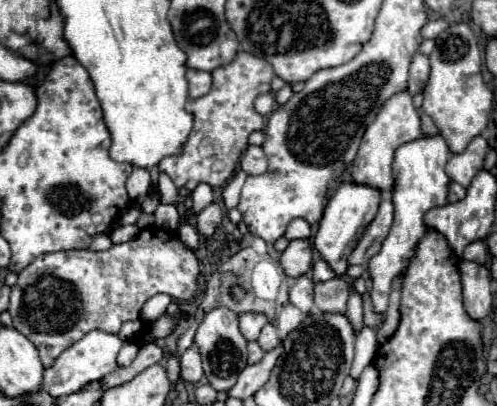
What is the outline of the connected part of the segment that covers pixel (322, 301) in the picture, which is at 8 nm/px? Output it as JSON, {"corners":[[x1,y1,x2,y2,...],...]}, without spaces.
{"corners":[[341,278,319,282,315,284,315,306,323,310,323,314,345,314,349,294,351,286]]}

